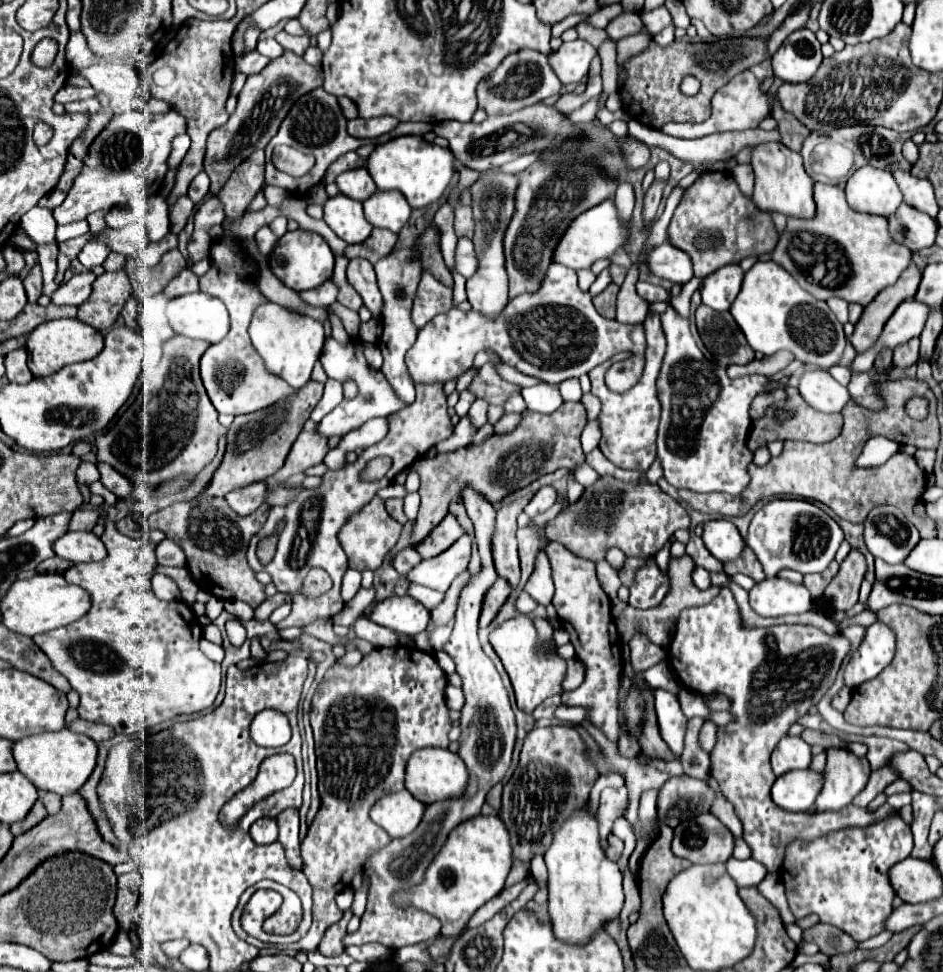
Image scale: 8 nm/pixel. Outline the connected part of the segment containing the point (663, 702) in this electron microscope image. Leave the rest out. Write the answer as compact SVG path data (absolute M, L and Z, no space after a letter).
M655 689L653 695L655 695L655 711L657 711L657 723L659 723L661 737L669 745L671 751L673 747L681 747L677 749L681 753L685 733L687 733L687 717L681 711L677 695L665 689Z

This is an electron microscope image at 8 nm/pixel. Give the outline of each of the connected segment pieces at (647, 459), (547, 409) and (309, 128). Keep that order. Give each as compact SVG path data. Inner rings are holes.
M649 313L643 321L643 327L645 327L645 339L647 339L645 369L643 369L643 375L637 381L637 385L633 385L625 393L615 393L605 383L607 369L617 361L625 361L629 357L629 353L617 353L615 357L597 365L589 373L589 379L593 385L591 393L595 397L599 397L599 401L601 401L601 413L597 417L599 429L601 429L601 441L599 441L601 453L621 469L639 469L639 471L647 471L657 455L655 453L655 439L657 439L657 425L659 425L659 397L657 397L655 381L657 381L663 353L665 353L665 337L663 337L659 315Z
M535 385L528 388L523 388L521 395L527 403L529 411L537 411L537 413L553 413L561 403L561 395L555 387L551 385Z
M323 87L313 89L311 93L299 97L299 101L295 101L295 105L291 107L291 111L287 113L287 117L283 119L277 135L269 141L269 145L265 147L267 153L267 167L265 167L265 183L267 185L277 185L285 191L289 191L291 195L305 195L309 189L313 189L317 183L321 183L327 167L341 157L347 151L355 151L361 145L365 145L367 141L363 139L355 139L347 133L347 119L341 113L341 107L337 103L337 97L331 97L331 93L327 93ZM275 145L289 145L295 149L307 149L311 155L315 155L317 163L315 167L309 171L309 175L303 177L289 177L287 173L281 173L277 169L271 169L271 149Z

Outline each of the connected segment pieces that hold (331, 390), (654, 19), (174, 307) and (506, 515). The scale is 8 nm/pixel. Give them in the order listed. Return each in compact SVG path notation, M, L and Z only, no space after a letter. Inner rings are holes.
M329 379L325 383L325 393L323 393L323 399L319 401L319 405L313 409L311 413L311 419L315 423L319 423L327 413L331 413L337 405L341 403L341 383L339 381L333 381Z
M661 5L661 7L653 9L653 11L645 11L645 13L641 15L641 19L645 21L645 27L647 27L653 35L657 35L659 31L663 31L667 25L673 23L671 13L669 13L669 9L667 9L665 5Z
M203 291L171 299L167 305L167 317L175 333L191 339L217 343L229 331L229 313L223 301Z
M533 493L513 499L511 505L497 505L497 519L495 519L495 533L491 537L491 551L495 569L501 577L505 577L511 587L519 583L519 557L517 557L517 517L523 507L531 501Z

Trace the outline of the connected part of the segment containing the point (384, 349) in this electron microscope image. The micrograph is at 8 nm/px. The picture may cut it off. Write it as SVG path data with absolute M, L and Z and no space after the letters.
M403 247L387 257L381 257L375 263L377 269L377 279L379 279L379 289L383 295L383 313L381 313L381 323L383 323L383 335L379 339L379 349L383 353L383 367L381 373L393 387L393 391L399 395L403 403L413 403L415 401L415 385L409 377L409 371L405 367L405 353L417 339L417 327L411 323L411 305L417 293L417 285L421 279L421 251L415 247Z

